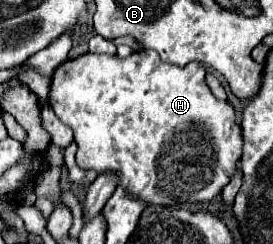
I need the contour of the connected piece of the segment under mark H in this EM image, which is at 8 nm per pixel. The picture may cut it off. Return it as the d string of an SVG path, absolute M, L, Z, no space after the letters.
M140 49L134 51L132 55L120 59L118 55L92 55L86 53L78 59L70 59L66 63L62 63L56 69L56 77L52 75L52 87L50 87L50 105L56 111L56 115L60 117L62 123L66 123L68 127L72 127L74 131L74 141L78 143L78 153L76 153L76 161L82 169L94 169L98 173L104 171L114 171L120 175L120 185L128 187L132 195L140 197L142 201L146 201L148 205L174 205L174 203L206 203L210 199L214 199L230 181L230 177L234 175L236 167L238 167L238 159L242 155L242 131L236 125L236 115L234 109L228 105L228 101L218 101L212 91L208 89L206 81L204 81L204 67L202 63L188 63L184 67L178 65L168 65L164 63L154 49Z

